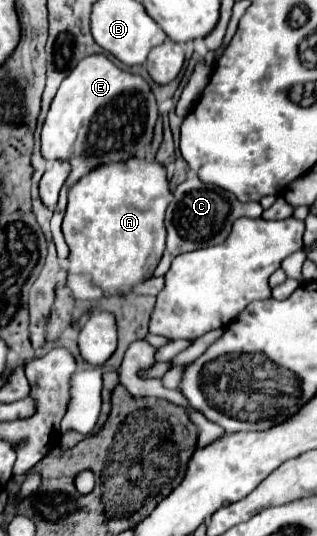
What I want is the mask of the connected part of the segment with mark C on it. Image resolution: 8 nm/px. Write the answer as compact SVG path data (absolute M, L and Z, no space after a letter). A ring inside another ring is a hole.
M191 175L189 179L179 183L177 189L173 191L173 201L169 203L167 217L165 217L167 247L165 247L161 263L155 269L155 275L165 275L167 269L171 267L171 261L181 253L221 245L229 237L229 231L237 219L261 217L261 213L263 213L261 203L257 201L241 203L237 197L233 197L233 193L213 185L205 185L197 175Z

